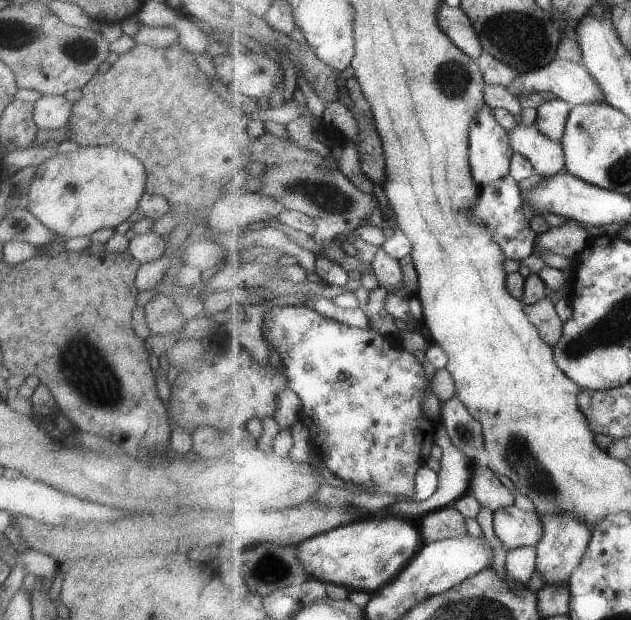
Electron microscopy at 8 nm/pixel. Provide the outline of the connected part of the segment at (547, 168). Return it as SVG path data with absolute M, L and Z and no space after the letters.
M519 123L510 129L509 135L515 153L528 157L539 175L554 176L566 169L566 151L562 141L542 135L535 124L525 126Z

